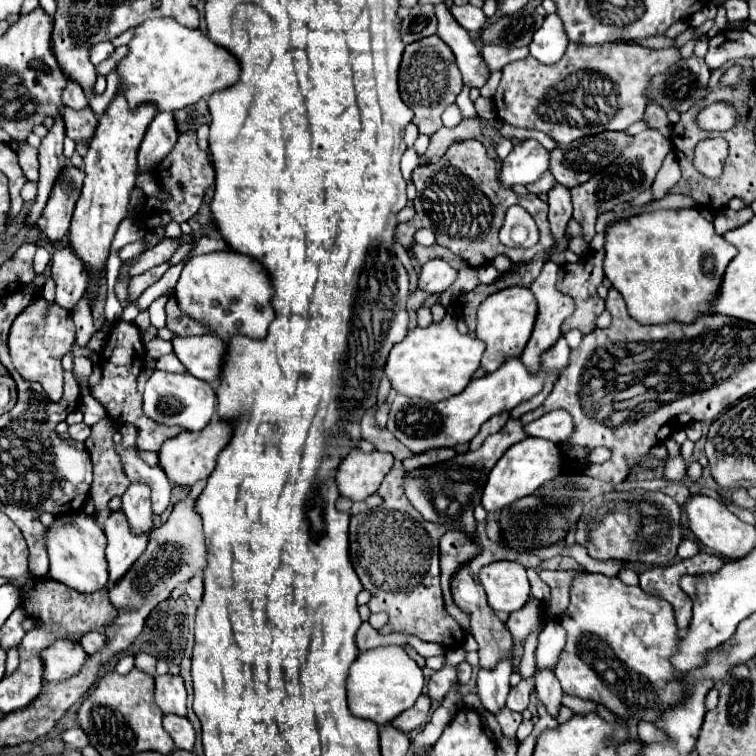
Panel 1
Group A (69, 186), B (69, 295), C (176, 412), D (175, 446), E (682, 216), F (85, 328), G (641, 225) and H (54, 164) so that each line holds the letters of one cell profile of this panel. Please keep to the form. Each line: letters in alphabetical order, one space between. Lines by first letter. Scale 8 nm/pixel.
A
B
C
D
E G
F
H

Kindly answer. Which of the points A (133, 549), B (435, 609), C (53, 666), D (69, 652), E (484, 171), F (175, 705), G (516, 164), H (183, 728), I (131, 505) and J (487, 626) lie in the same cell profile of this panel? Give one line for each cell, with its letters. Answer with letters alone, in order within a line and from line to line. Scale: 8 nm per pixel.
A
B
C D
E
F
G
H
I
J

